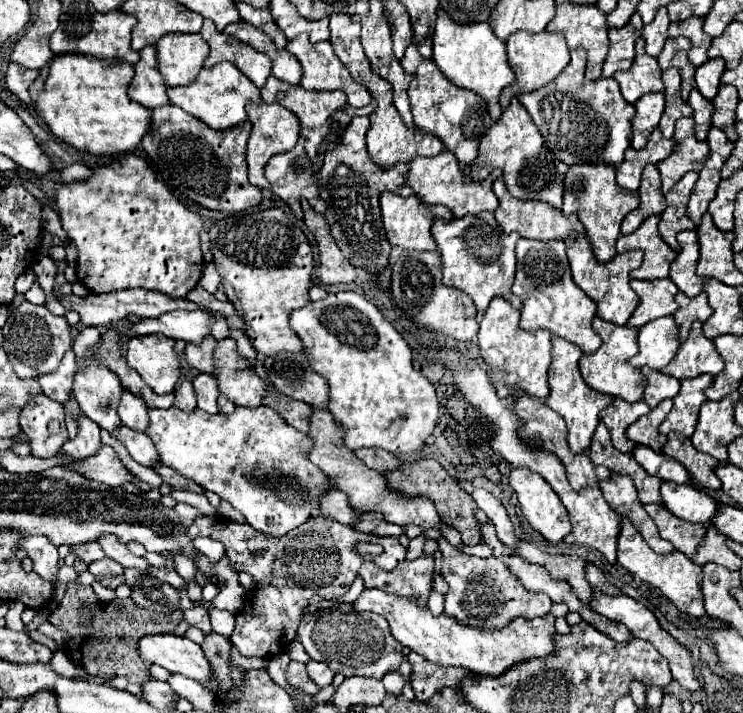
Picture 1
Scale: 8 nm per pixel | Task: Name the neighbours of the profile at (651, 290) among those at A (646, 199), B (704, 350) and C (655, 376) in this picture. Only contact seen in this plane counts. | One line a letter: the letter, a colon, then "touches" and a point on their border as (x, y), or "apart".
A: apart
B: apart
C: apart

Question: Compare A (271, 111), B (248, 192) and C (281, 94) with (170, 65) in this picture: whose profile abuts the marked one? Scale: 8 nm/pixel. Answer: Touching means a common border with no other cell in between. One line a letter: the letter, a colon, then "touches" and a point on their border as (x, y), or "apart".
A: apart
B: apart
C: apart

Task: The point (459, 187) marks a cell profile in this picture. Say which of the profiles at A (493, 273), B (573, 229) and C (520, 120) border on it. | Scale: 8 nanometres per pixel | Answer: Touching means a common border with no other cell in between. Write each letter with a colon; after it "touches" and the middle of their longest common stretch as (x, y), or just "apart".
A: touches (474, 214)
B: touches (495, 193)
C: touches (485, 177)

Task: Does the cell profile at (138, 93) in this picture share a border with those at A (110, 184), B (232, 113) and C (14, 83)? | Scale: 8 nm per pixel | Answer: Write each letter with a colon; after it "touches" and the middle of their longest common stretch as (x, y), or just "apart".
A: apart
B: touches (167, 95)
C: apart

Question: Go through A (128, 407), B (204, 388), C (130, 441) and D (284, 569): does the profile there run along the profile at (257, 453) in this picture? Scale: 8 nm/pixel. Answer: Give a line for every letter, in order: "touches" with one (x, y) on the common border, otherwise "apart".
A: touches (148, 420)
B: touches (206, 410)
C: touches (154, 445)
D: touches (278, 536)

